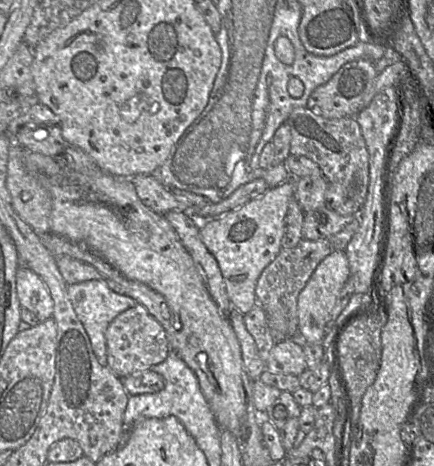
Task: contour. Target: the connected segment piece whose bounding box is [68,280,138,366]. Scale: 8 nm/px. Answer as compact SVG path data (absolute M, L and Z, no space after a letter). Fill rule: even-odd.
M90 280L68 286L68 296L78 319L90 339L93 352L99 364L107 365L106 331L110 323L122 312L132 308L138 302L122 294L113 291L107 283L101 280Z

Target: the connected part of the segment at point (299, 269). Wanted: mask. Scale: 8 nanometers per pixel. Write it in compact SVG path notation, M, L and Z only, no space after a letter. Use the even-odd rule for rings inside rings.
M360 209L352 215L355 219L336 234L314 241L302 238L295 247L281 249L276 258L261 273L256 283L255 295L257 303L266 312L272 335L281 332L286 333L289 338L298 338L298 296L317 265L327 255L334 251L345 250L361 223Z

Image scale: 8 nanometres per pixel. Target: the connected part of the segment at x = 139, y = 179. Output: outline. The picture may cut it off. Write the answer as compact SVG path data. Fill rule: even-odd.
M138 175L131 179L139 199L154 212L165 215L170 211L188 211L188 206L180 202L156 175Z

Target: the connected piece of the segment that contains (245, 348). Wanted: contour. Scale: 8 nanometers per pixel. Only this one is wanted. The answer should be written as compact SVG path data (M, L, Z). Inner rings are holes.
M234 308L230 311L231 324L241 346L245 371L252 380L256 380L266 369L266 362L260 357L255 340L246 329L243 317L244 315Z

